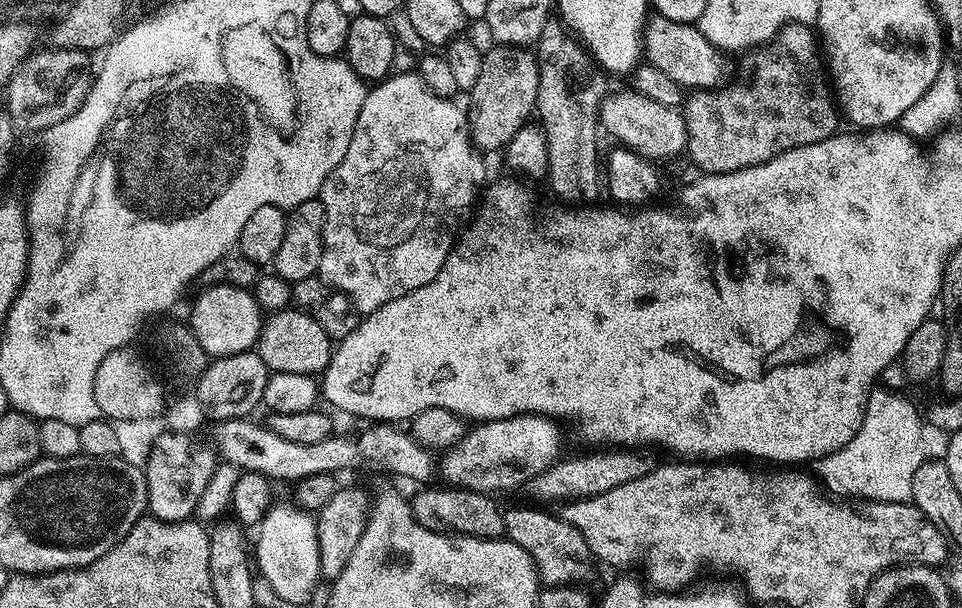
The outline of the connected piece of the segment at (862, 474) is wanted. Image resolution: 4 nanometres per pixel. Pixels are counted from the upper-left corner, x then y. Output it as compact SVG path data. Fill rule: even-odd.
M883 386L873 387L864 402L864 421L862 426L858 426L858 434L854 434L854 438L850 438L846 446L819 461L820 476L824 479L825 486L833 492L833 497L899 504L911 501L914 474L926 458L926 424L904 394L903 391Z

